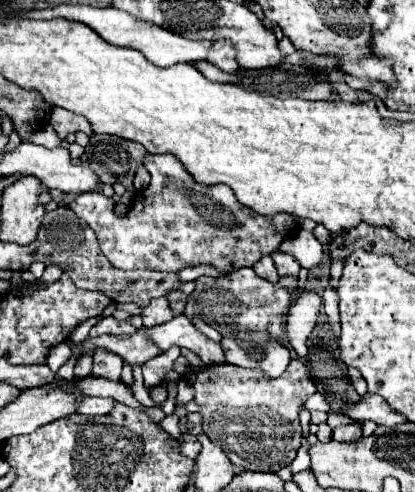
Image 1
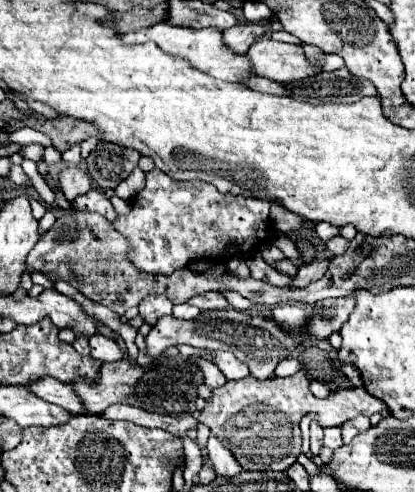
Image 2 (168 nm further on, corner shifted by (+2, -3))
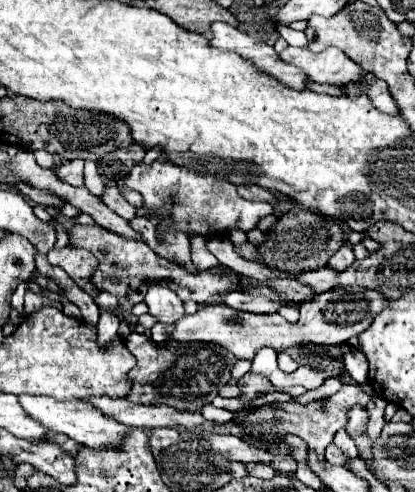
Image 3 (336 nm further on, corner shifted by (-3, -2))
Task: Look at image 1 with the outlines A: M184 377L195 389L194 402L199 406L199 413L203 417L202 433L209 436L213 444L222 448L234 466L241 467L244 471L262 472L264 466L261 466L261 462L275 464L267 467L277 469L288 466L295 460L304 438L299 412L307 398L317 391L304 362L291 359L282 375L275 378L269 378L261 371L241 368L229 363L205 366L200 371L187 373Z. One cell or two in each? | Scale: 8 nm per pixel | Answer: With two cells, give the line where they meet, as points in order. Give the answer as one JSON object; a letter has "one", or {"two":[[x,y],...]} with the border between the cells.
{"A":"one"}

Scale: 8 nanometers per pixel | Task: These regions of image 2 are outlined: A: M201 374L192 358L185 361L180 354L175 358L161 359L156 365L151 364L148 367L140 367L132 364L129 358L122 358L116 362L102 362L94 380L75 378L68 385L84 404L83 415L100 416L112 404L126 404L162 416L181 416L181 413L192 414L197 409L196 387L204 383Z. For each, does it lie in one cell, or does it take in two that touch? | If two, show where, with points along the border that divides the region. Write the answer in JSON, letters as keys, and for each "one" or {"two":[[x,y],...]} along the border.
{"A":"one"}

